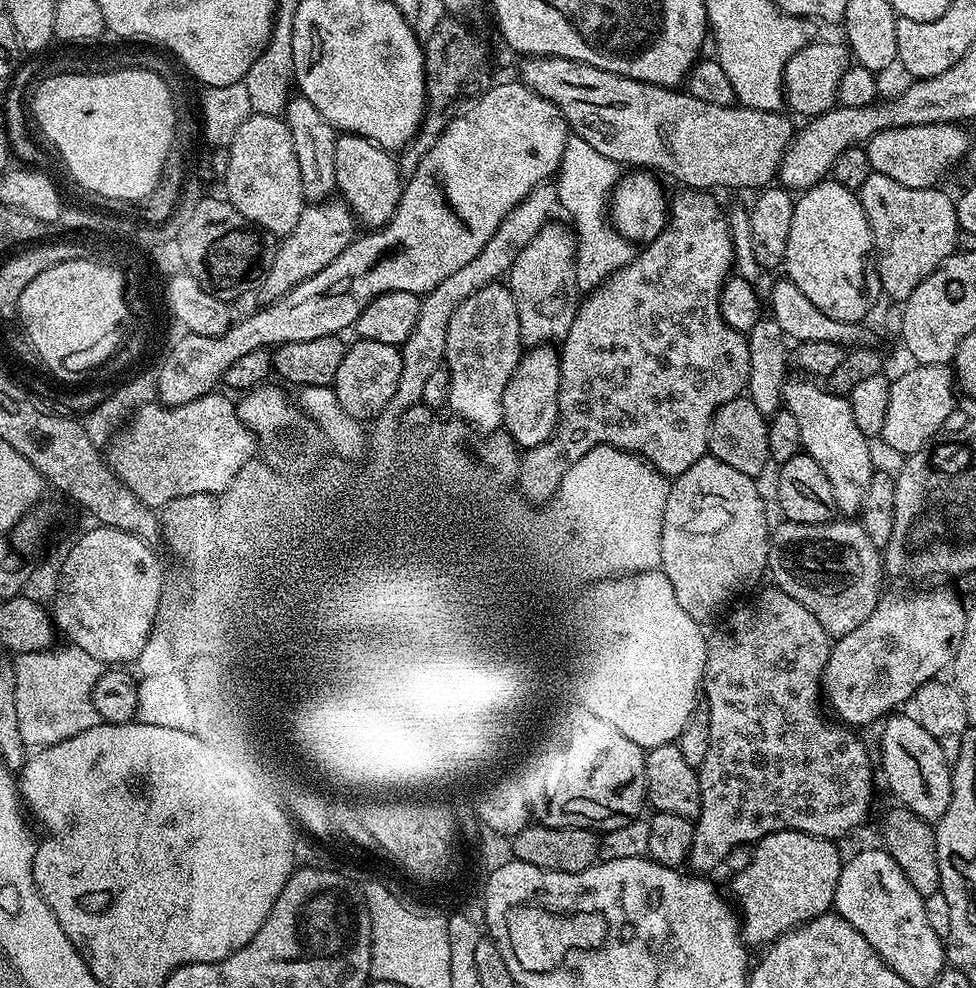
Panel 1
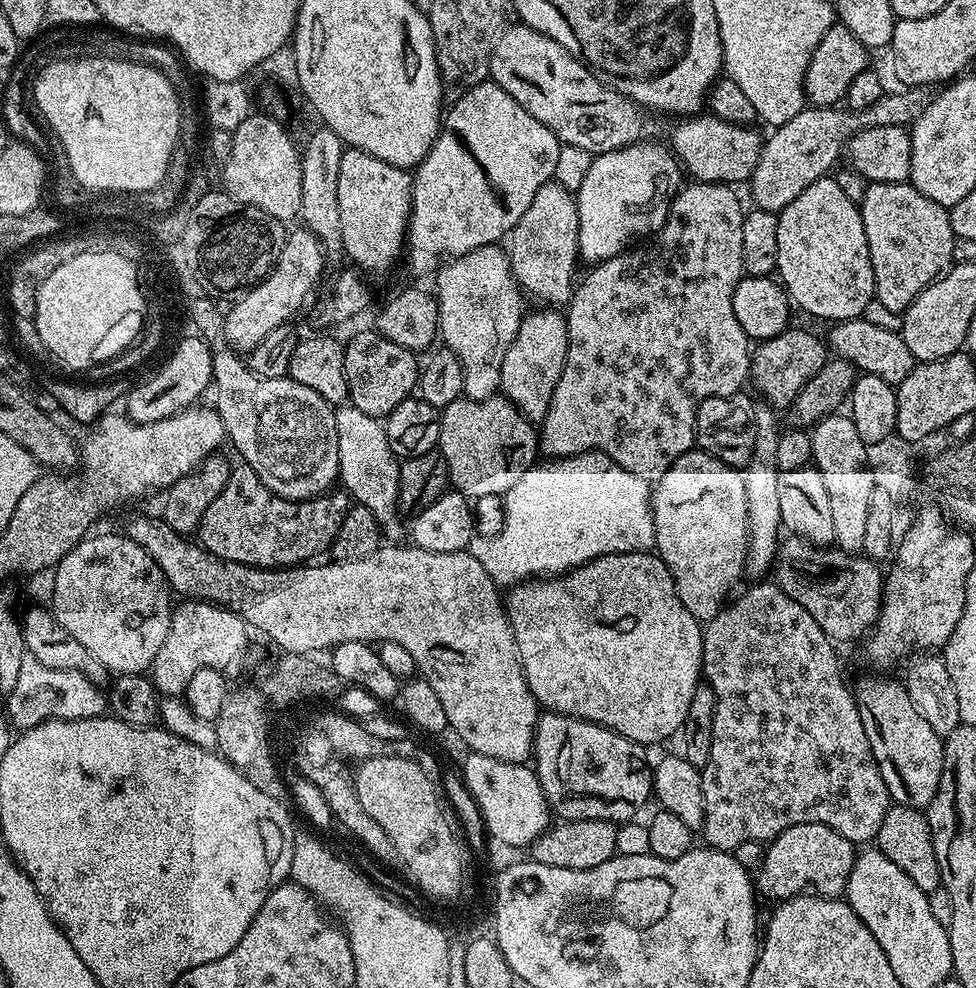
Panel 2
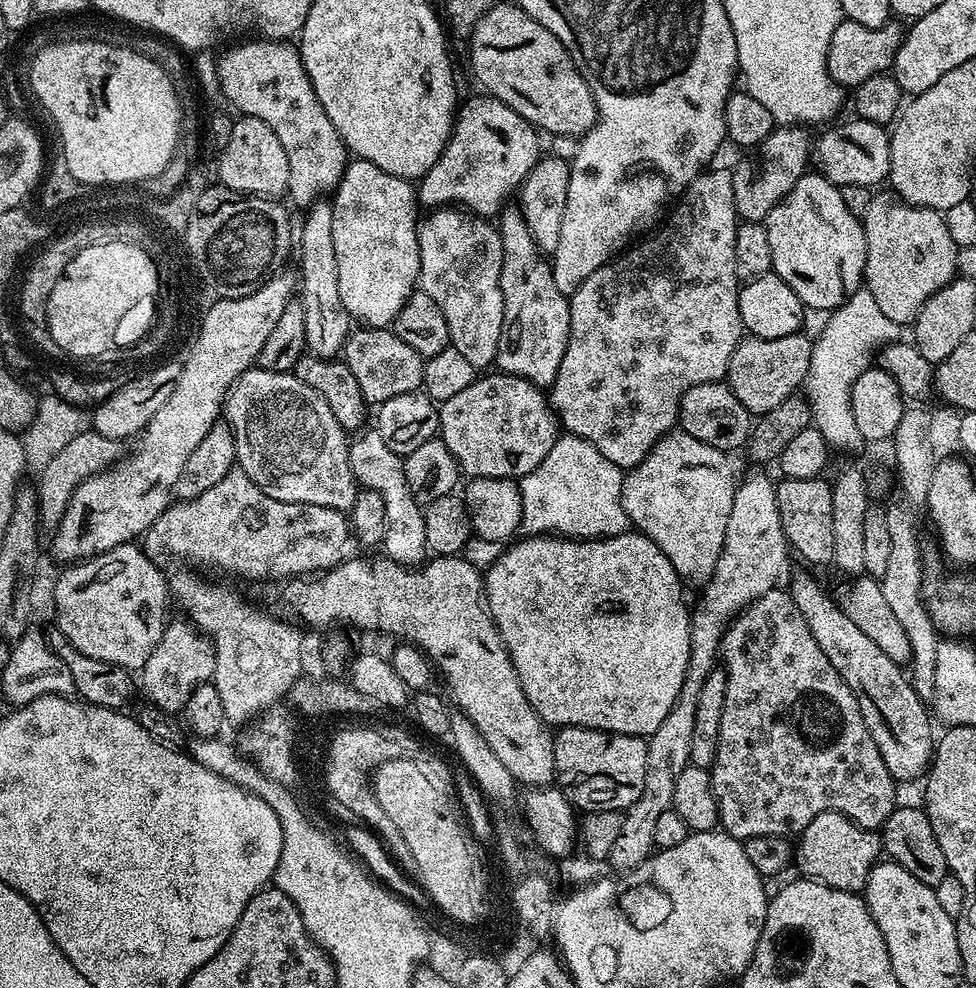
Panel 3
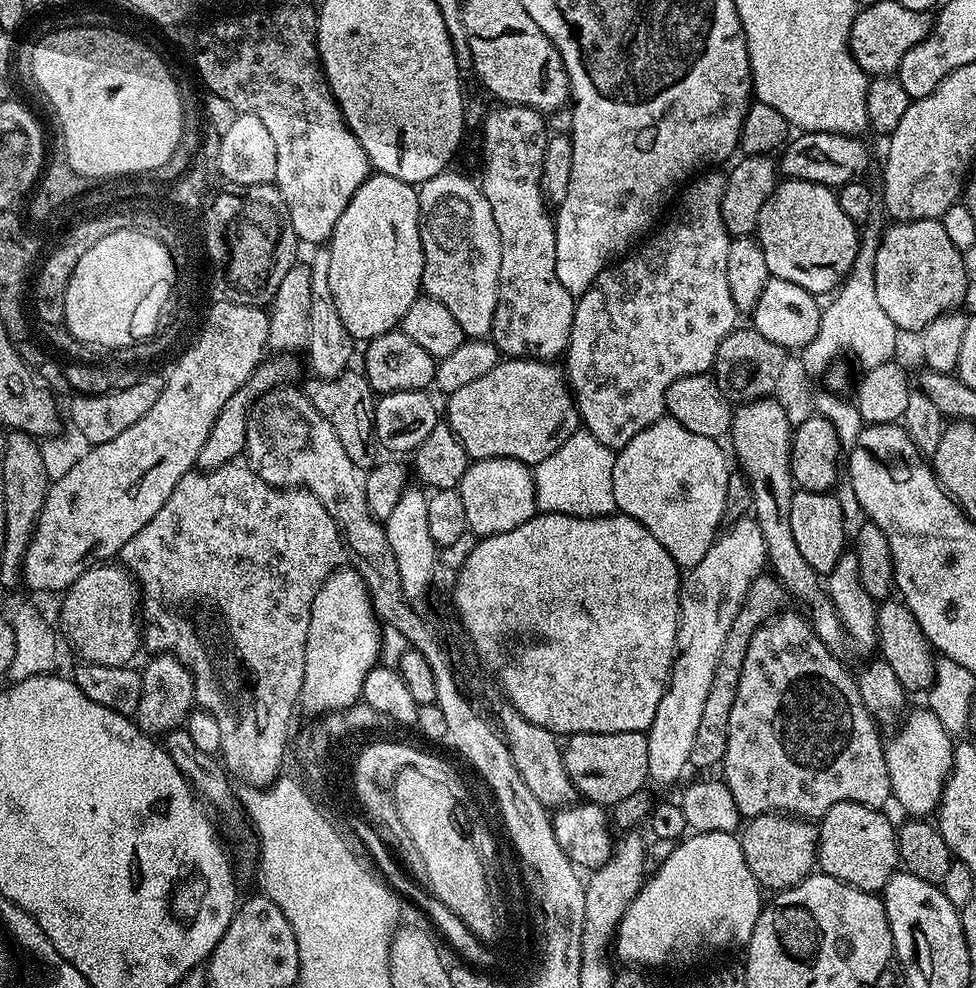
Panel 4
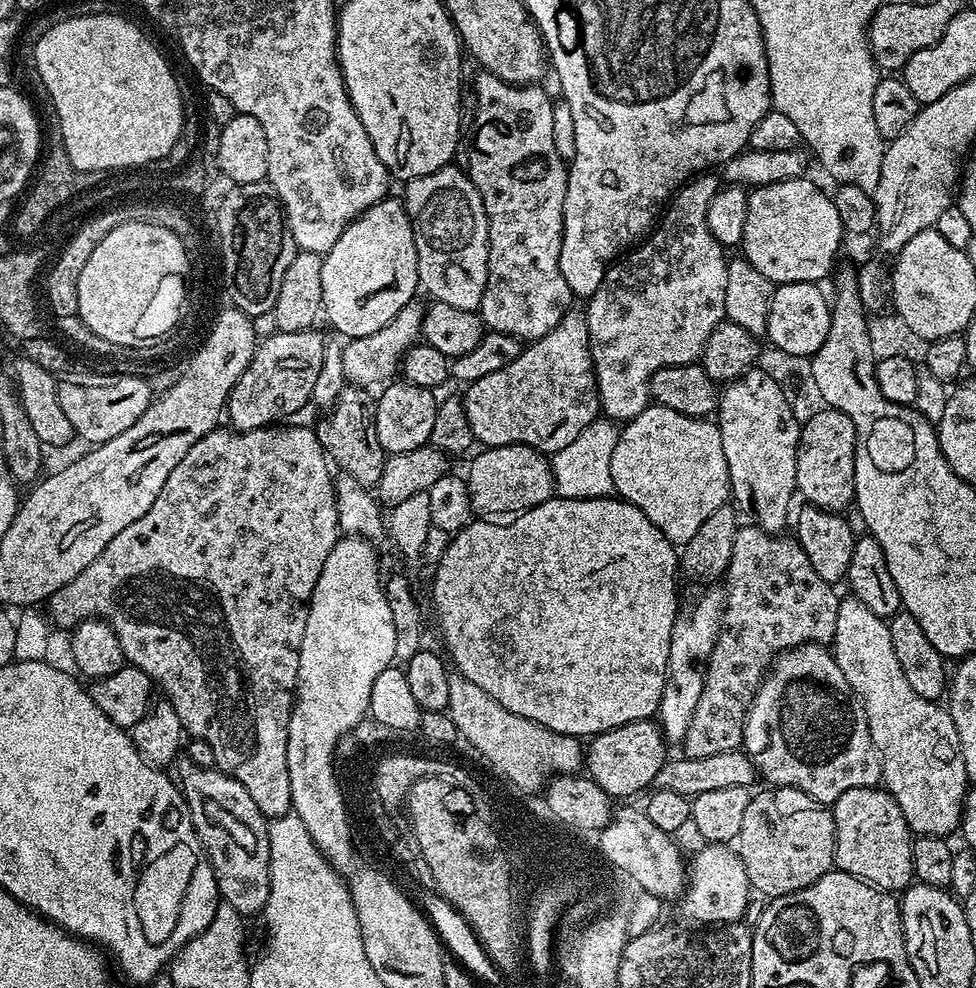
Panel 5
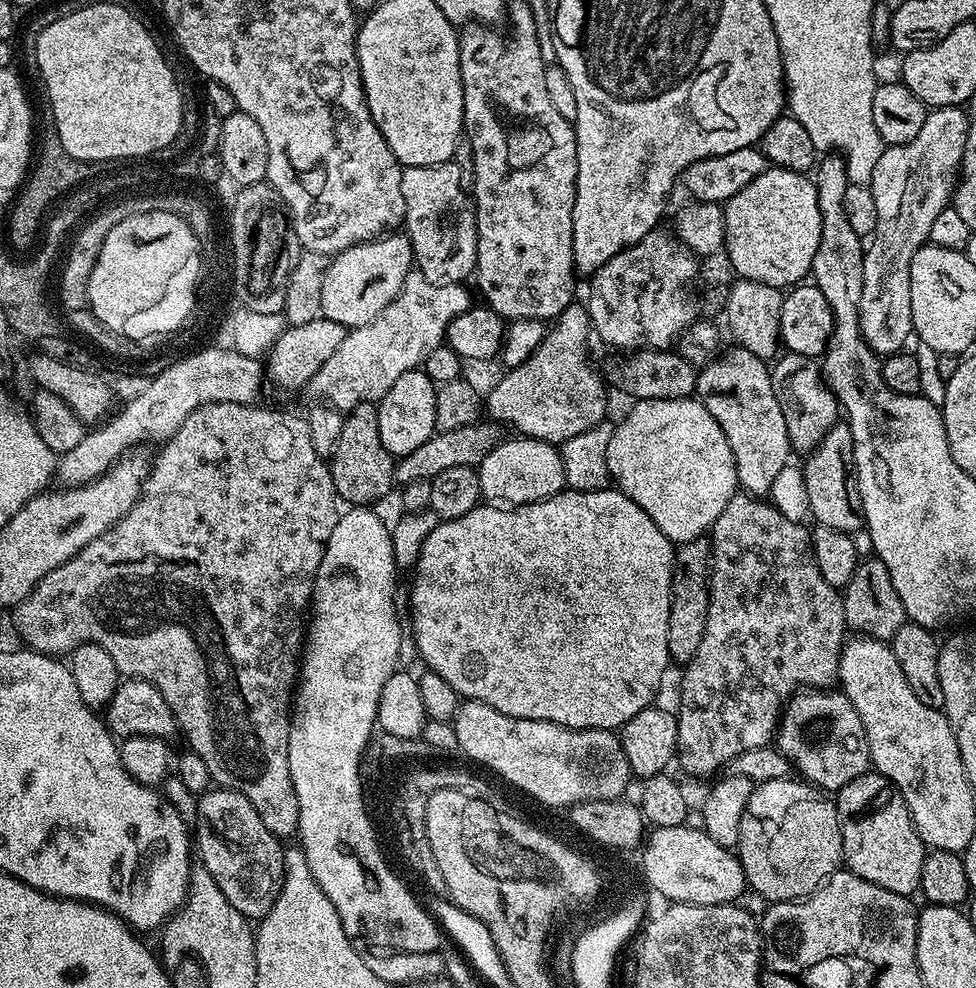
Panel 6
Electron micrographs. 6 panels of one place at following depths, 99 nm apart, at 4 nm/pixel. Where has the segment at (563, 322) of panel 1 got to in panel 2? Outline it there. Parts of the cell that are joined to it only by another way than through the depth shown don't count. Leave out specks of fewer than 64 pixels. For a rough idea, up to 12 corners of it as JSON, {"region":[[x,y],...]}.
{"region":[[543,184],[506,251],[544,306],[572,299],[580,253],[575,195]]}

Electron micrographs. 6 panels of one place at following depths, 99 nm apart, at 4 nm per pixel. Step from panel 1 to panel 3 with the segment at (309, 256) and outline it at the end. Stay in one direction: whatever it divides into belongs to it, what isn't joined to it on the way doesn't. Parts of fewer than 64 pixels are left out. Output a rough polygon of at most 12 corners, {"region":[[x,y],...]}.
{"region":[[297,277],[209,306],[140,445],[86,478],[52,552],[131,544],[256,364]]}

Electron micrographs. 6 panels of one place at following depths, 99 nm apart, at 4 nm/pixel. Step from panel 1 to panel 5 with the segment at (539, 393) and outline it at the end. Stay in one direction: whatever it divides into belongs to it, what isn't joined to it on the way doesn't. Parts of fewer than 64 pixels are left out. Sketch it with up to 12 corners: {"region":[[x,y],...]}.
{"region":[[480,70],[466,171],[488,215],[485,329],[574,303],[554,100]]}

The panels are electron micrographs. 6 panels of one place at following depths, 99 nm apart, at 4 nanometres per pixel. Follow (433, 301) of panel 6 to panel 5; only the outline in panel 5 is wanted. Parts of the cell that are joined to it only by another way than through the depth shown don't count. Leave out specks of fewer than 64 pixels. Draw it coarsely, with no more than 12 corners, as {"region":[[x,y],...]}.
{"region":[[413,298],[382,330],[342,348],[345,381],[383,385],[421,339]]}

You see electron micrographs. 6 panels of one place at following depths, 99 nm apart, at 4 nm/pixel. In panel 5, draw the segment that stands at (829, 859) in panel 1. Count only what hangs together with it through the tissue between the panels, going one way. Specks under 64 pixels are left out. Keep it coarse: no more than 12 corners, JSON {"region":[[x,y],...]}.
{"region":[[883,786],[831,805],[841,872],[884,892],[913,883],[912,842]]}

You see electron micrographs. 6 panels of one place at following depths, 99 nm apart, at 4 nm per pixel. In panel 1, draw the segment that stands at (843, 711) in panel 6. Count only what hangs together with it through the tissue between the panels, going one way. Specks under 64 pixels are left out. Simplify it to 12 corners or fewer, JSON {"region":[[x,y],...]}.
{"region":[[761,587],[707,637],[687,867],[839,841],[872,764],[820,713],[818,618]]}

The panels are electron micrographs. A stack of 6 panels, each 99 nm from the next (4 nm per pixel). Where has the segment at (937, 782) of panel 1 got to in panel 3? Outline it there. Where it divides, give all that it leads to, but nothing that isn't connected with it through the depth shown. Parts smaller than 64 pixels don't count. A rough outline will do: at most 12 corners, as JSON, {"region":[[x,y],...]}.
{"region":[[810,573],[786,590],[858,698],[897,782],[921,779],[933,721],[909,673]]}

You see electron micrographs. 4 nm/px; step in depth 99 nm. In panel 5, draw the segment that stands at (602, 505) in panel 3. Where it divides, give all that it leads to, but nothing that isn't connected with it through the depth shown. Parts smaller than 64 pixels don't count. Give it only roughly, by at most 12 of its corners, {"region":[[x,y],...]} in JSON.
{"region":[[597,418],[551,453],[557,497],[612,496],[620,428]]}

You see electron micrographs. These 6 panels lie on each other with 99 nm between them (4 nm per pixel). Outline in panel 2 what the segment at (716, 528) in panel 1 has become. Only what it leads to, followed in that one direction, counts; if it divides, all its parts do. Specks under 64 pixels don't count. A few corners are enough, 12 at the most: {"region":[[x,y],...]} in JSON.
{"region":[[703,450],[655,481],[655,551],[713,620],[746,572],[743,471]]}

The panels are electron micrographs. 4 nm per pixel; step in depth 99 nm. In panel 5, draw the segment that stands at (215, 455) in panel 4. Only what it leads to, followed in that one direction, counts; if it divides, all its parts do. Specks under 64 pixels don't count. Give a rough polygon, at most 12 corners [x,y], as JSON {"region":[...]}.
{"region":[[275,331],[230,390],[249,432],[309,407],[325,337]]}

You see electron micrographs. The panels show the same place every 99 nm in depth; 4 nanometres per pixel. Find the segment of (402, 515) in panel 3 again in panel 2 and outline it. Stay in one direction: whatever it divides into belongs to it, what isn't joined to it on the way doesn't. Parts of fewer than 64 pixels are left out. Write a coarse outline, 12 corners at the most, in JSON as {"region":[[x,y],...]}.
{"region":[[337,407],[339,483],[385,541],[406,532],[387,427]]}

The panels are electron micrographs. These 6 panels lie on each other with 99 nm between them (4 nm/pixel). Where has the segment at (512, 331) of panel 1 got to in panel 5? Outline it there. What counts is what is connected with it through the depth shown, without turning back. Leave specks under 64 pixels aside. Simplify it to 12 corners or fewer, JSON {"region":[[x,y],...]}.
{"region":[[463,167],[403,185],[419,287],[476,312],[488,215]]}

